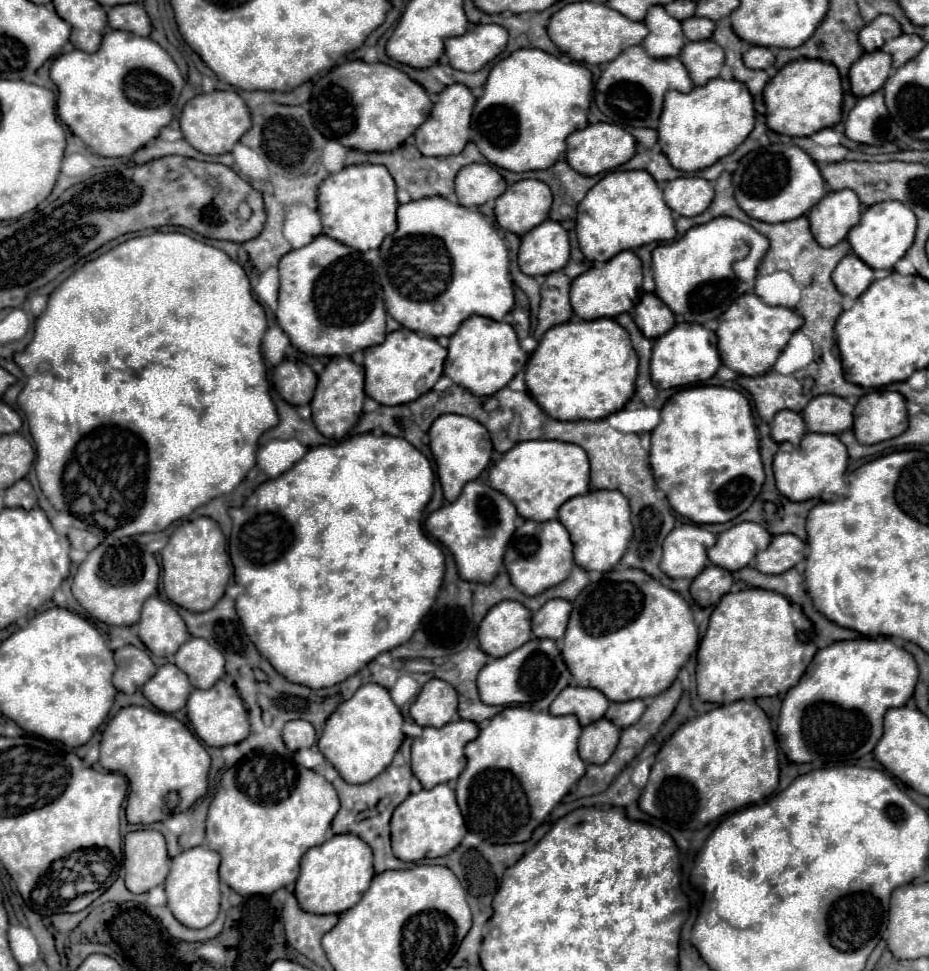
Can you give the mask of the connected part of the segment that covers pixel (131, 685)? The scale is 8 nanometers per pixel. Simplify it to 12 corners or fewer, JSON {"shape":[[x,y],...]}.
{"shape":[[116,649],[112,683],[138,691],[156,673],[148,653]]}

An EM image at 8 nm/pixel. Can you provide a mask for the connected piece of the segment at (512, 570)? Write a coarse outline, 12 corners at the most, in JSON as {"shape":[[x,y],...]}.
{"shape":[[558,519],[522,521],[504,553],[512,585],[534,597],[574,565]]}

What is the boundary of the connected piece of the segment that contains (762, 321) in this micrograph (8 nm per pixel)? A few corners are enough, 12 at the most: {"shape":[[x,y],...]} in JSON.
{"shape":[[744,293],[718,317],[722,363],[772,369],[804,319]]}

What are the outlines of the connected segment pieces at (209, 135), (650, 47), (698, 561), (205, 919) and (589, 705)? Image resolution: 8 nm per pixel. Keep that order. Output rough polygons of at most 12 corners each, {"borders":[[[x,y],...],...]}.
{"borders":[[[236,91],[196,95],[180,129],[206,155],[232,151],[250,129]],[[662,5],[648,9],[642,47],[650,57],[678,57],[686,37]],[[694,523],[662,543],[662,573],[694,579],[716,537]],[[204,845],[172,859],[172,915],[202,929],[220,911],[220,855]],[[566,687],[552,715],[576,715],[586,727],[604,717],[610,701],[592,687]]]}

